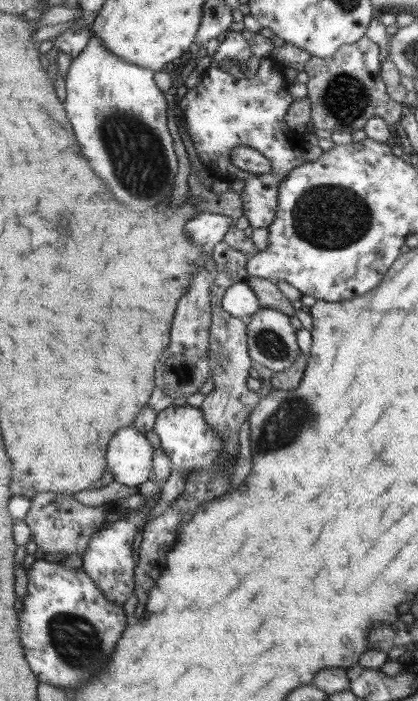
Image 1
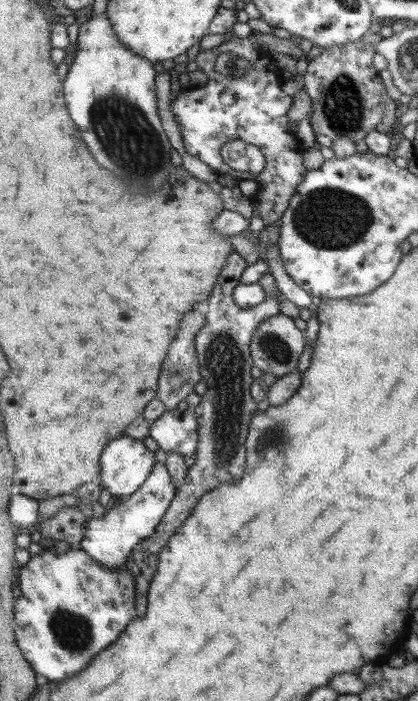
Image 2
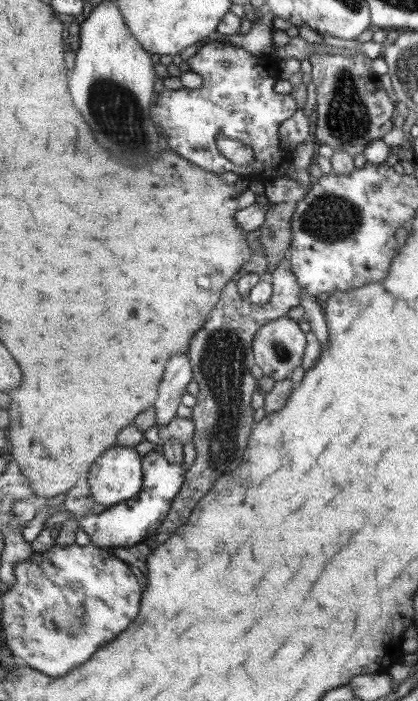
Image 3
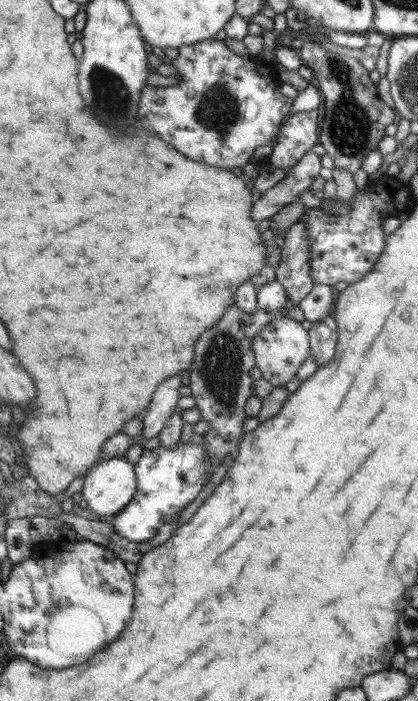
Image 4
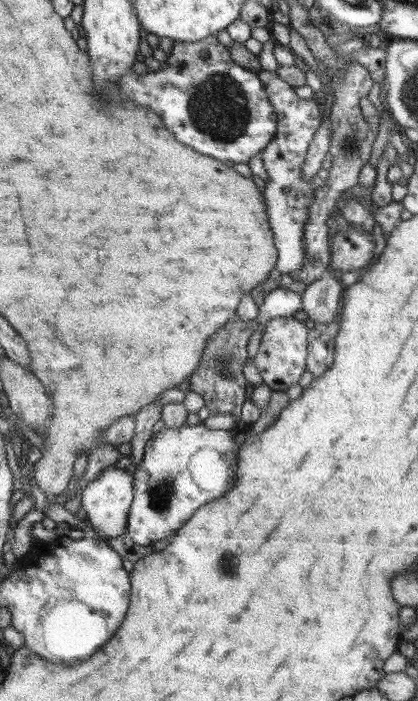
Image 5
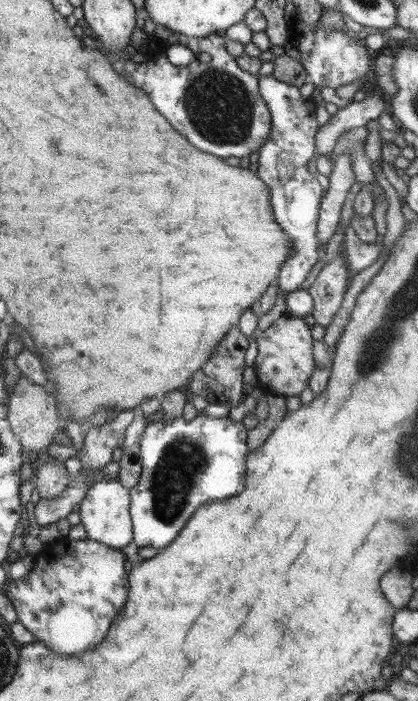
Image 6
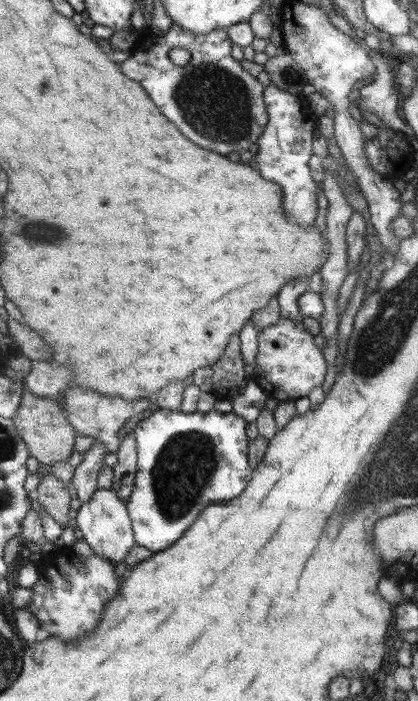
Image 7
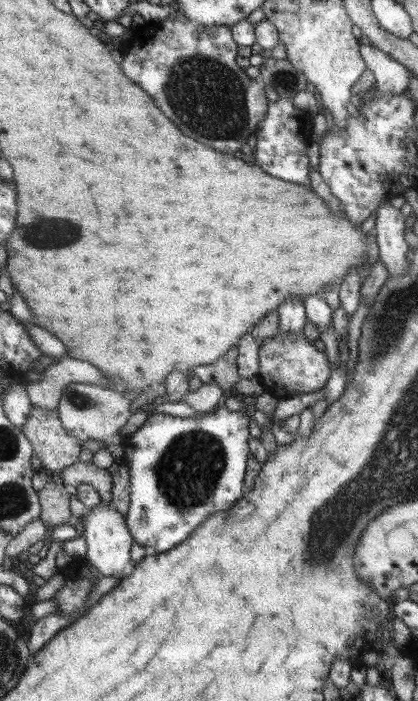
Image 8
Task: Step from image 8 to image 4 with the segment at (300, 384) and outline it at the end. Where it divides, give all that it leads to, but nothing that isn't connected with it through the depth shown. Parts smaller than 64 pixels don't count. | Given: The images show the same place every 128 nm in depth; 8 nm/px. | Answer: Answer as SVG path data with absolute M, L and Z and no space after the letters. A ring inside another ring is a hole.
M288 316L274 318L257 332L256 338L253 339L256 366L261 371L262 380L269 382L271 387L284 387L296 376L298 368L310 356L308 331L305 331L299 323Z

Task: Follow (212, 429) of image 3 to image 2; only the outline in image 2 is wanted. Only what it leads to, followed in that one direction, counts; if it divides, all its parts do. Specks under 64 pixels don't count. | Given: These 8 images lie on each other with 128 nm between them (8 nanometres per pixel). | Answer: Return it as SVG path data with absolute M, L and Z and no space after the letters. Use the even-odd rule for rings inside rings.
M232 249L204 304L205 323L195 333L194 352L199 375L207 390L201 395L199 404L192 409L200 442L197 444L193 465L187 469L183 483L176 488L176 495L173 496L160 524L157 524L156 532L140 540L131 551L131 562L139 568L140 574L135 578L138 617L145 614L148 583L157 570L159 551L165 548L167 541L176 534L177 528L192 514L193 507L201 496L220 486L235 484L244 474L247 458L244 442L248 436L250 421L257 411L257 402L253 402L250 395L250 385L254 380L249 376L249 368L253 366L249 358L249 338L252 338L253 331L261 320L280 314L275 295L265 297L256 307L237 307L233 301L233 288L242 283L241 275L248 266L243 257Z

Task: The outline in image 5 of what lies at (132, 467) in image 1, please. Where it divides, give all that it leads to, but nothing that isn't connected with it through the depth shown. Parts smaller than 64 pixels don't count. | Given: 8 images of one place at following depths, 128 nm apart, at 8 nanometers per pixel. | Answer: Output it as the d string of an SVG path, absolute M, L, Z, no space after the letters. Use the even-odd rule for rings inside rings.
M109 466L99 472L89 485L86 485L80 494L80 505L85 512L86 522L91 529L100 537L115 538L126 534L125 526L128 524L128 510L132 504L133 498L132 477L125 470L116 466Z

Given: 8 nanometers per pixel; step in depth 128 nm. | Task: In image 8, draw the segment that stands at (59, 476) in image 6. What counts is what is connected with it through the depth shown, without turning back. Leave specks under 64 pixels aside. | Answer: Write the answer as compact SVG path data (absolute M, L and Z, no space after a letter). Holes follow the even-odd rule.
M53 477L48 484L43 486L43 489L39 490L41 501L40 517L45 525L45 537L49 536L53 526L60 526L69 520L69 494L67 494L63 488L64 486L56 479L56 477Z

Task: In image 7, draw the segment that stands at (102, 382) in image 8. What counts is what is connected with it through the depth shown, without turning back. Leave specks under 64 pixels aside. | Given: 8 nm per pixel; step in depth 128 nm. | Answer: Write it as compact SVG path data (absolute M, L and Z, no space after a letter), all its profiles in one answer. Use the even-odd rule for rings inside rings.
M31 361L31 370L24 377L24 388L41 398L55 399L60 391L66 390L72 370L51 362Z

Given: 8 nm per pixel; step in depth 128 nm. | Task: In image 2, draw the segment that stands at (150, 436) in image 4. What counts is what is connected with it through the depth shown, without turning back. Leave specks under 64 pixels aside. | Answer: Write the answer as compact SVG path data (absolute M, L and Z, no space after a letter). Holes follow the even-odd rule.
M195 304L187 316L185 316L185 324L181 324L179 336L177 340L173 340L173 346L169 348L168 355L165 356L160 368L160 379L157 384L156 398L163 403L165 411L171 411L176 408L176 404L184 400L187 395L194 393L194 386L202 381L198 372L197 358L194 352L195 333L201 329L201 325L205 323L204 305Z

